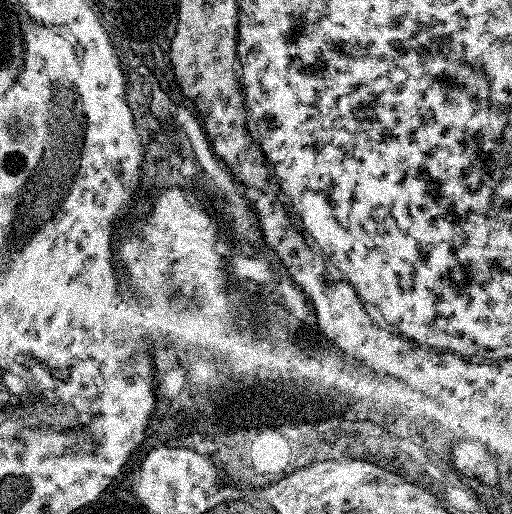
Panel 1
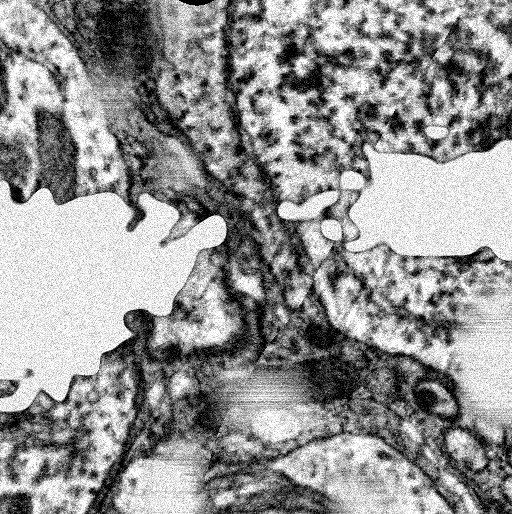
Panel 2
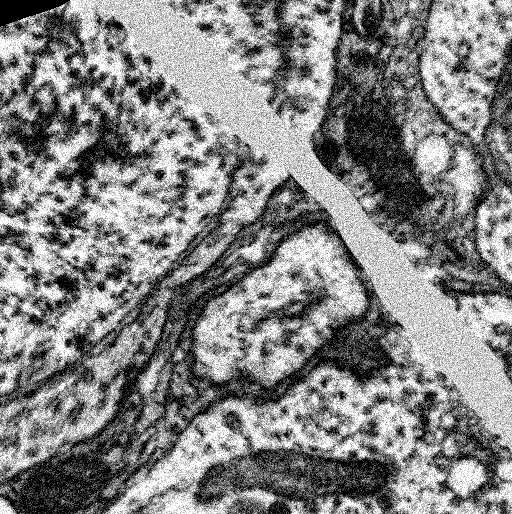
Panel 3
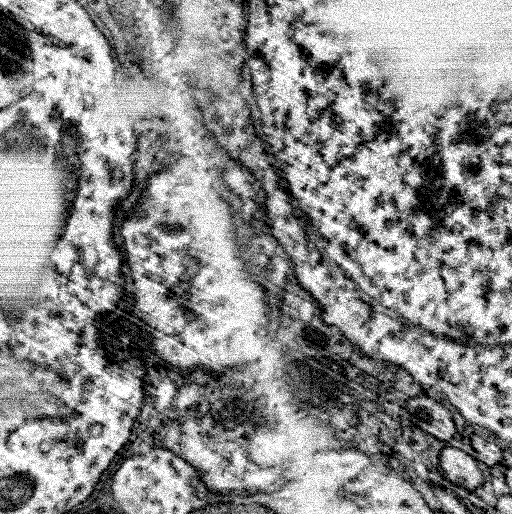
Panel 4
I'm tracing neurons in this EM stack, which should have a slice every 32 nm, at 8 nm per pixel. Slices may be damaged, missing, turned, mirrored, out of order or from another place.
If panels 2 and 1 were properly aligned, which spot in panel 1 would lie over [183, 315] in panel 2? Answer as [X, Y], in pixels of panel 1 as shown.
[181, 306]

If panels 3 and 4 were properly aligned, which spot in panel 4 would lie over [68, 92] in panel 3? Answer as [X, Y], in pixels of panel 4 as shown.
[498, 177]

